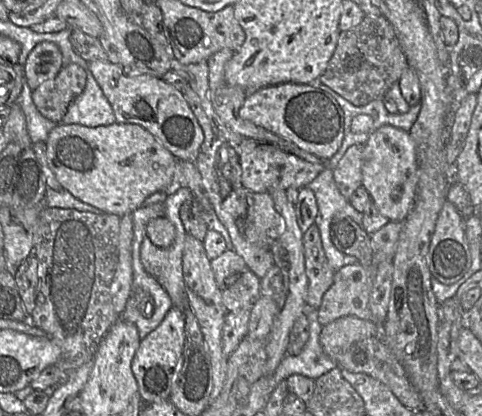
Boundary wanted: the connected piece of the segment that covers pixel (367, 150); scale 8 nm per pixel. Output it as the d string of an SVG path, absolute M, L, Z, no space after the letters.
M383 125L364 144L362 186L369 192L373 205L390 221L404 221L412 209L418 186L416 145L409 131Z

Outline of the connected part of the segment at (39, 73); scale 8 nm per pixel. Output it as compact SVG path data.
M40 42L29 53L23 65L26 85L34 90L54 78L62 66L63 57L56 44Z

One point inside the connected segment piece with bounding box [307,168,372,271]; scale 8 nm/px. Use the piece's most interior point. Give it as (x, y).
(345, 242)

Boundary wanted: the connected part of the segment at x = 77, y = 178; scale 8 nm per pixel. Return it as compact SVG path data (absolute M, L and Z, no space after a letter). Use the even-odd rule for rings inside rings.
M57 123L54 128L50 131L46 145L46 162L48 168L50 169L52 175L59 182L62 189L70 192L74 197L94 206L105 213L116 214L118 216L123 216L125 214L131 214L134 210L139 208L144 200L150 195L164 190L170 190L174 188L173 186L173 174L175 171L175 165L178 160L174 155L168 151L150 132L137 124L126 124L126 123L113 123L108 126L98 126L98 127L85 127L79 124L63 124Z

